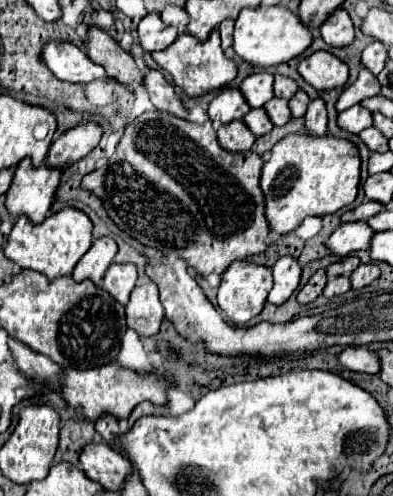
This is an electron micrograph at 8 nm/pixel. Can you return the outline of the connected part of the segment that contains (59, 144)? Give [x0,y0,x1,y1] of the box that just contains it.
[46,121,102,167]

